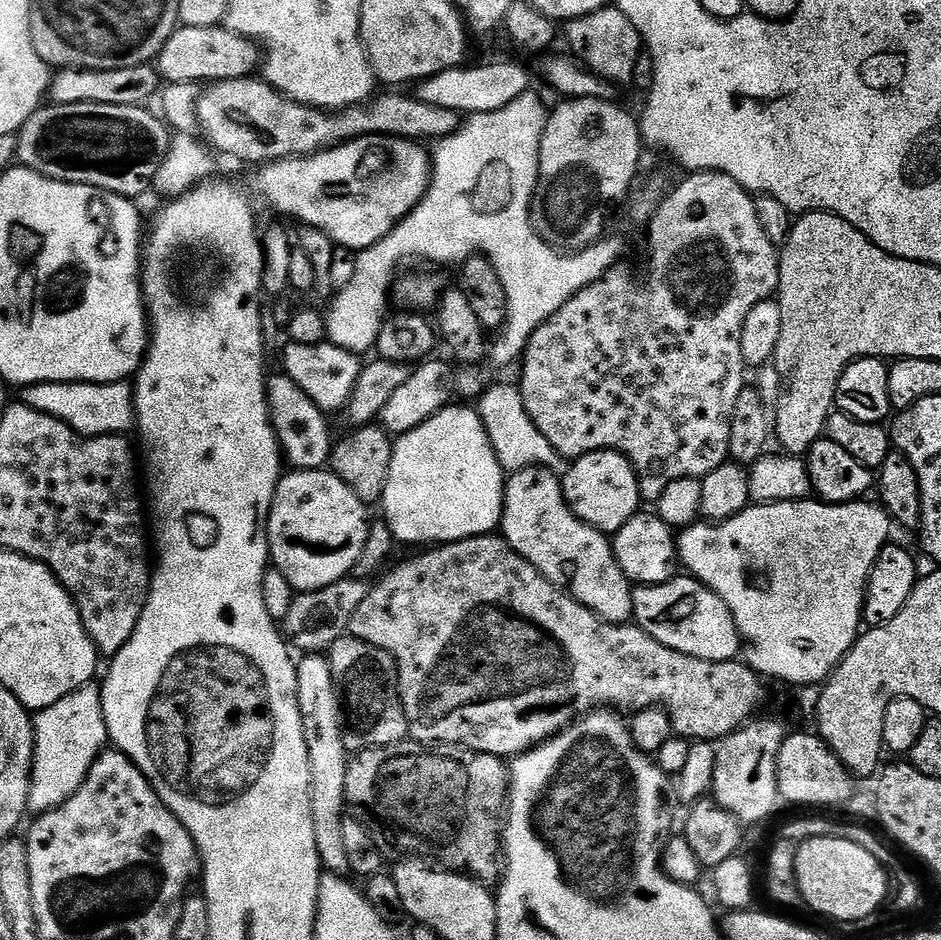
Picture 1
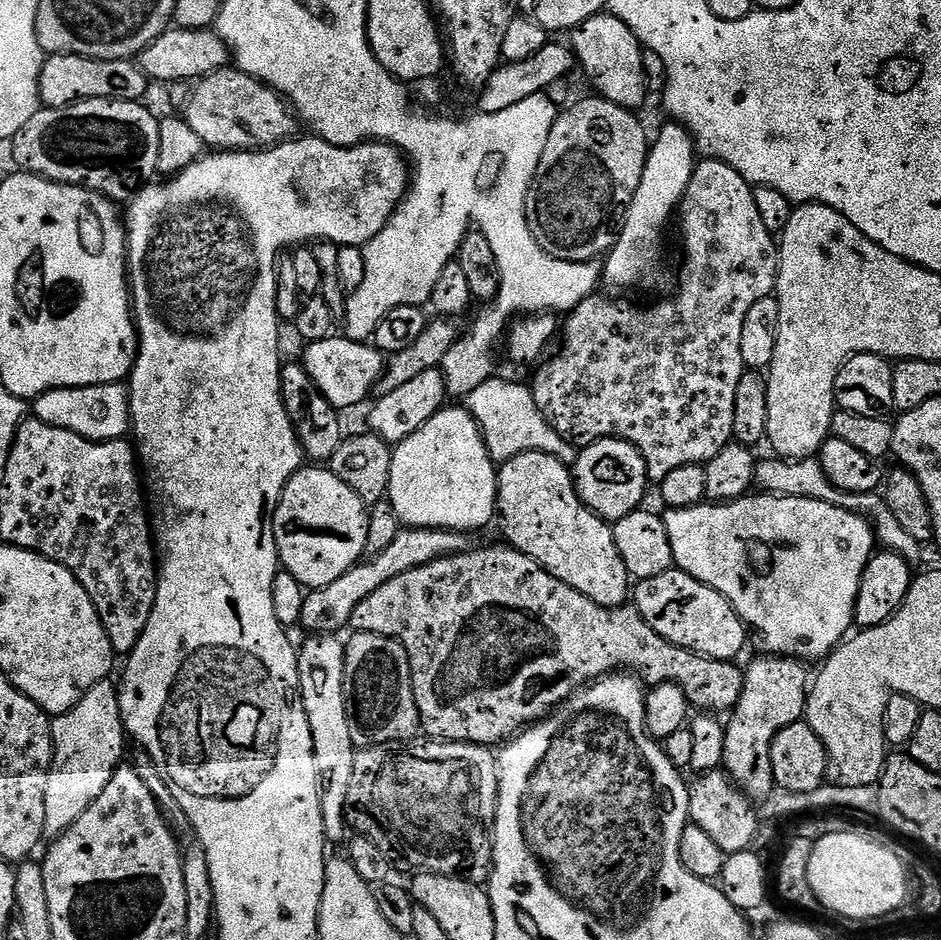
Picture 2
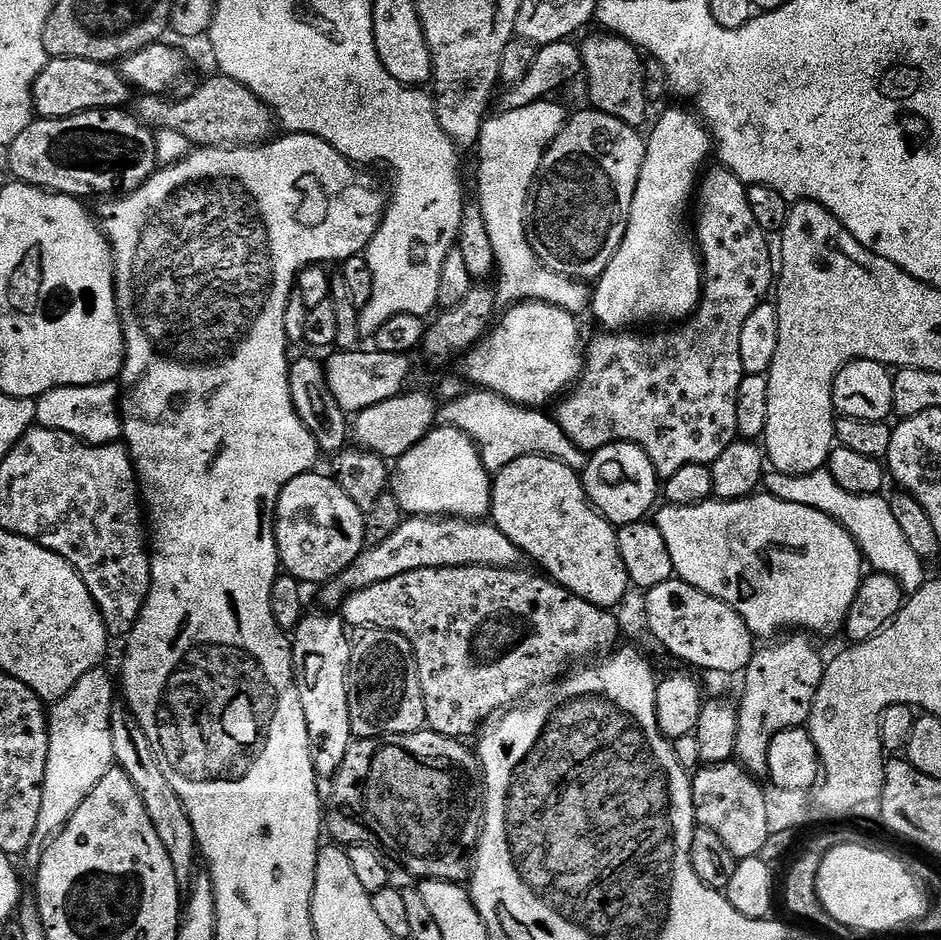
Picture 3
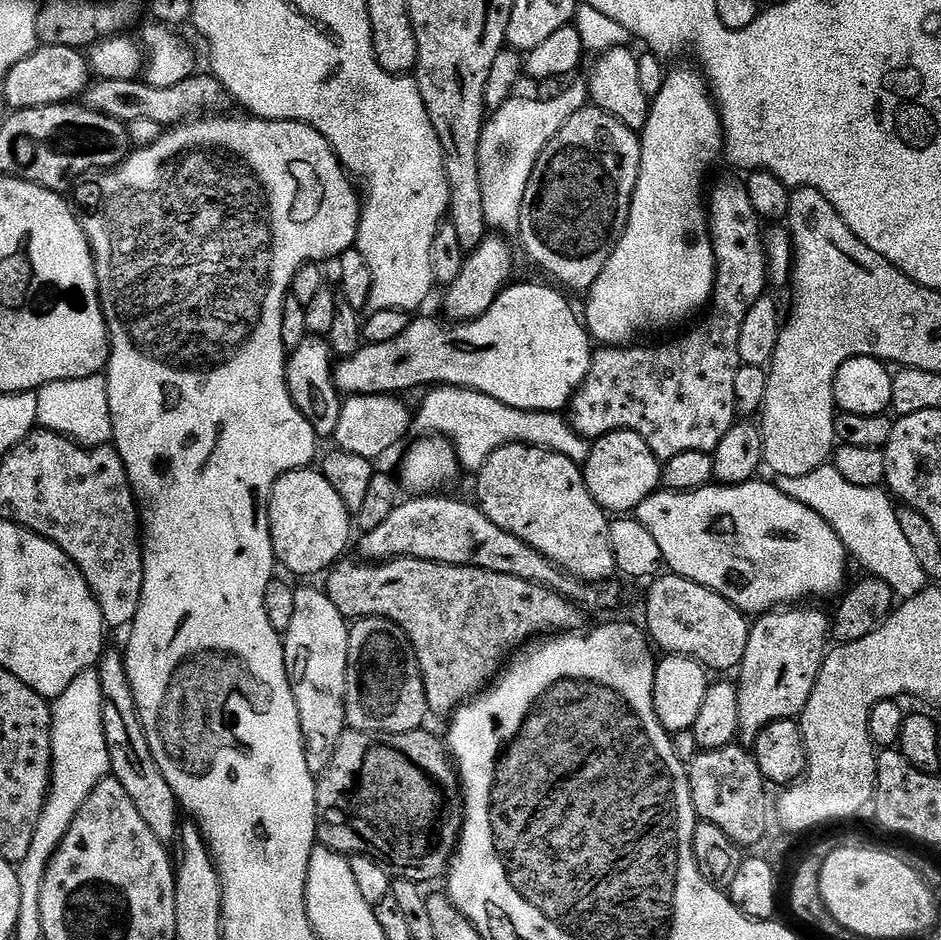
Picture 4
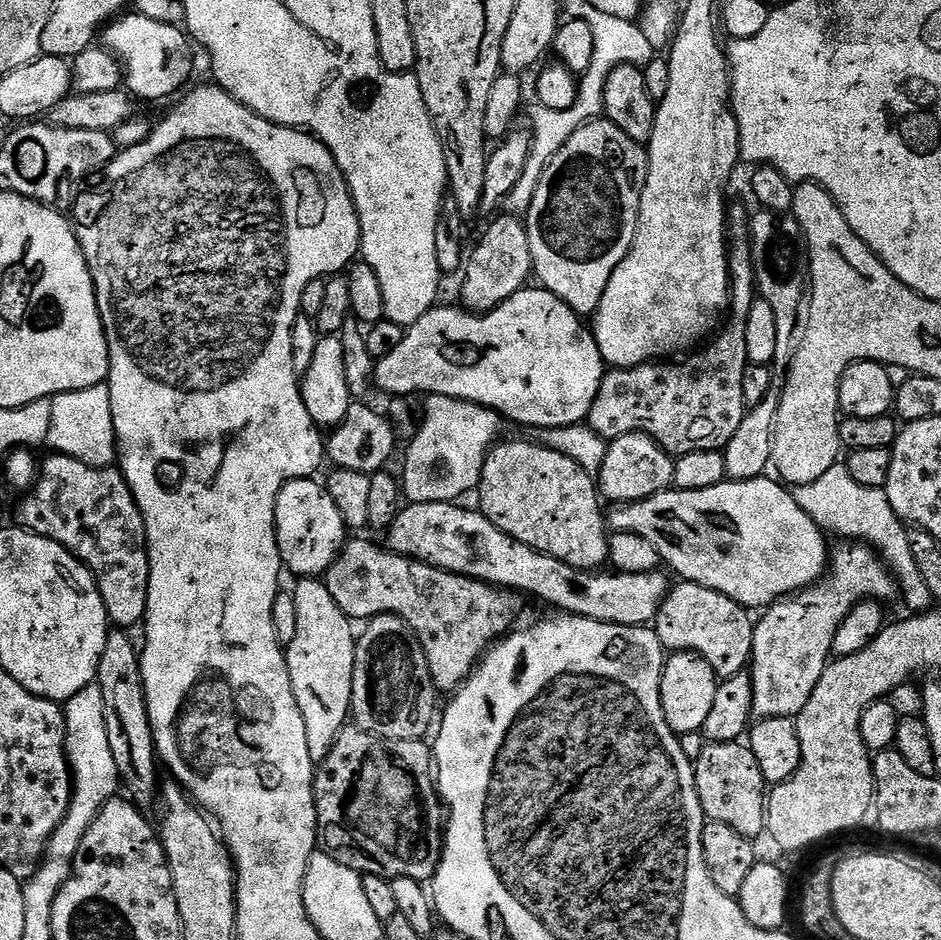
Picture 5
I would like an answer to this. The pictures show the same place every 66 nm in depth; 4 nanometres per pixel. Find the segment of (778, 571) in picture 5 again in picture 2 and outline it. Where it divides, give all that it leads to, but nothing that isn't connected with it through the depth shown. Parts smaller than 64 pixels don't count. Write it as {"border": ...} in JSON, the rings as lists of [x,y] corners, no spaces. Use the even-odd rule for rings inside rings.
{"border":[[[771,494],[753,495],[751,498],[741,498],[731,502],[701,502],[694,508],[675,508],[663,513],[662,519],[672,547],[672,558],[675,567],[685,576],[692,576],[702,582],[707,588],[712,588],[722,598],[726,598],[733,610],[744,621],[749,629],[764,636],[764,644],[772,654],[788,654],[796,652],[800,644],[804,644],[804,652],[812,660],[823,661],[840,647],[842,641],[853,631],[854,606],[858,598],[858,590],[862,582],[862,574],[866,570],[869,560],[874,555],[874,536],[869,525],[862,524],[856,517],[842,508],[834,508],[834,504],[825,500],[813,500],[807,496],[774,496]]]}

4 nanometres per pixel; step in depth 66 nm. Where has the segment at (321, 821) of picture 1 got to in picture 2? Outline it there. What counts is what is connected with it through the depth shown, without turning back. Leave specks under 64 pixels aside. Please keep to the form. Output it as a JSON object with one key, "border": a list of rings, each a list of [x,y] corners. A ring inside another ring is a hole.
{"border":[[[332,634],[309,636],[312,637],[304,645],[299,645],[296,654],[298,700],[304,703],[304,716],[308,719],[308,732],[312,735],[310,755],[315,767],[321,773],[335,773],[341,767],[336,756],[347,757],[354,744],[344,701],[344,644],[336,641]]]}

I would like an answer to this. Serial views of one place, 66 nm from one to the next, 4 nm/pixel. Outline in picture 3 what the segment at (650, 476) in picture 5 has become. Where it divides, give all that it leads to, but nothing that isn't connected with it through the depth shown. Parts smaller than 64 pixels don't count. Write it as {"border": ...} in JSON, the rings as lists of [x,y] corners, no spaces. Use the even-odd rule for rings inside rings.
{"border":[[[623,442],[607,444],[606,447],[591,453],[588,465],[582,469],[582,479],[588,501],[614,526],[641,523],[647,517],[644,515],[657,507],[656,496],[658,500],[658,493],[662,488],[656,468],[650,462],[646,450],[639,448],[637,444]]]}

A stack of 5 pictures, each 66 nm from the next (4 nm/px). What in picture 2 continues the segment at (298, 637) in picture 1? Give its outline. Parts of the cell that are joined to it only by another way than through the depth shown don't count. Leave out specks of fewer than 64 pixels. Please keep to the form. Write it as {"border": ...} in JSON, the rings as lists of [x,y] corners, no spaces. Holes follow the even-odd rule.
{"border":[[[404,528],[396,533],[394,542],[386,546],[376,556],[368,556],[363,562],[354,567],[342,578],[338,578],[330,586],[314,588],[307,593],[304,605],[300,608],[300,620],[308,630],[336,630],[343,624],[347,625],[352,619],[352,614],[358,602],[362,602],[378,586],[386,586],[390,578],[398,578],[398,574],[406,574],[406,570],[414,570],[418,566],[426,566],[444,556],[458,556],[469,551],[469,537],[462,532],[449,532],[447,528]]]}

